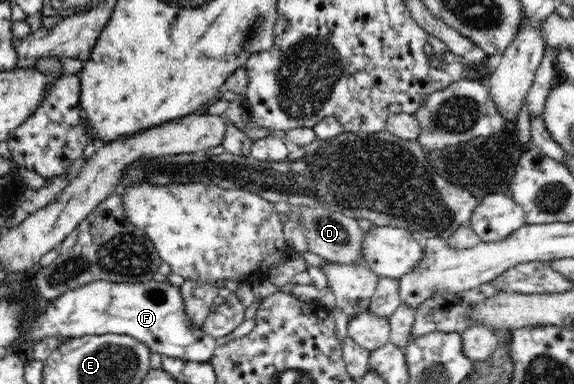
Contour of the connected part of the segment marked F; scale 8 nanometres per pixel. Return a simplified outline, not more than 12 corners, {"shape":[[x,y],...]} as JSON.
{"shape":[[166,281],[85,283],[32,323],[46,335],[129,335],[210,362],[215,337]]}

